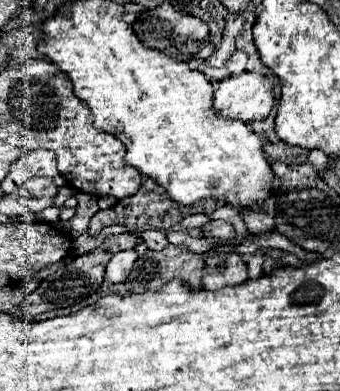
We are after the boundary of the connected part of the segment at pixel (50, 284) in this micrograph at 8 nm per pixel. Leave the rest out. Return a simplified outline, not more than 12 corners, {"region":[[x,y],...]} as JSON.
{"region":[[156,230],[110,236],[26,294],[24,318],[96,294],[110,256],[168,246]]}

